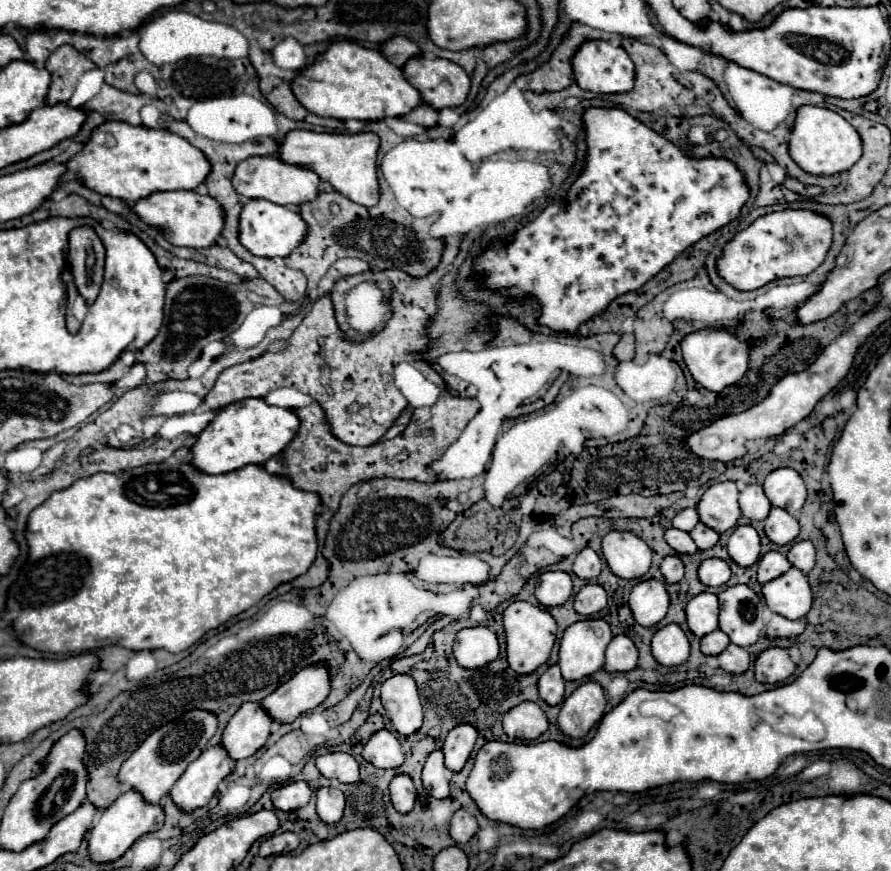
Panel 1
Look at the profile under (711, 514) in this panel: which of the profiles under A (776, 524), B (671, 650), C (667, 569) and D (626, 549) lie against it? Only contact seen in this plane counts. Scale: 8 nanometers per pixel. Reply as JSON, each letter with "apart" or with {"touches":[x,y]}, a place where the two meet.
{"A":"apart","B":"apart","C":"apart","D":"apart"}

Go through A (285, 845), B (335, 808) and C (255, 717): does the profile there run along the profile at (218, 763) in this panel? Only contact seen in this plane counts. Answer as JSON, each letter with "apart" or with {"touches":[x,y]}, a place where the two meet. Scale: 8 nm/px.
{"A":"apart","B":"apart","C":{"touches":[227,752]}}

